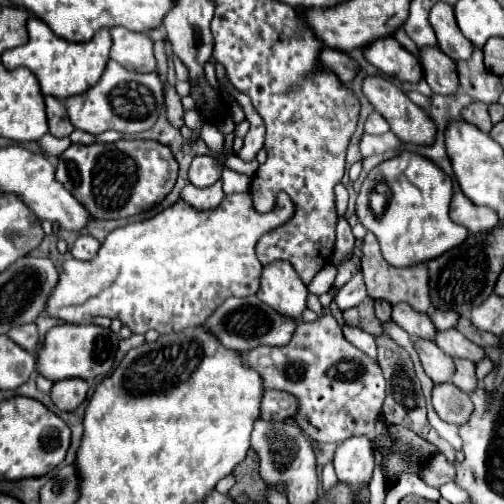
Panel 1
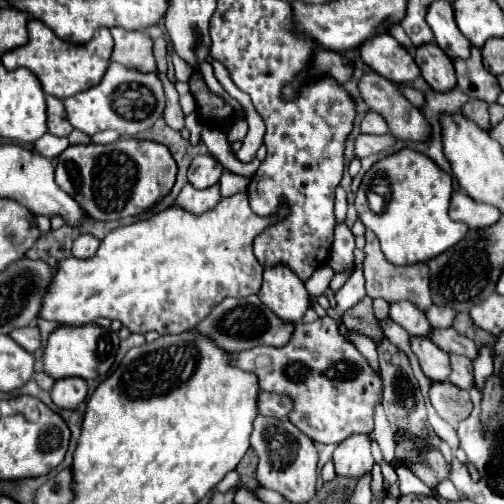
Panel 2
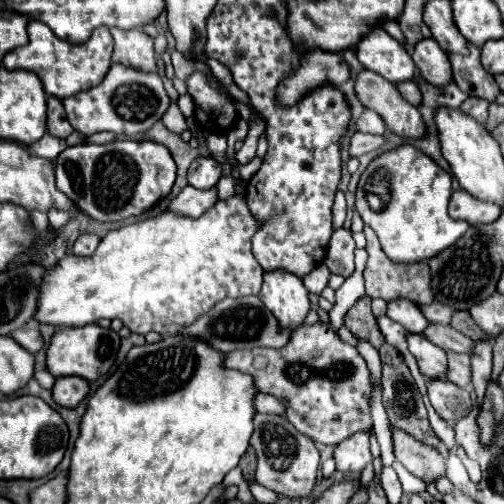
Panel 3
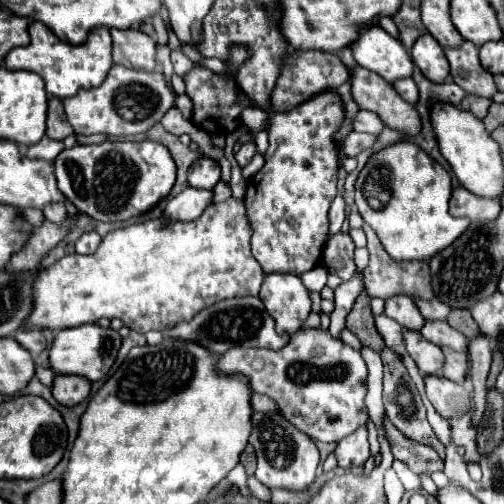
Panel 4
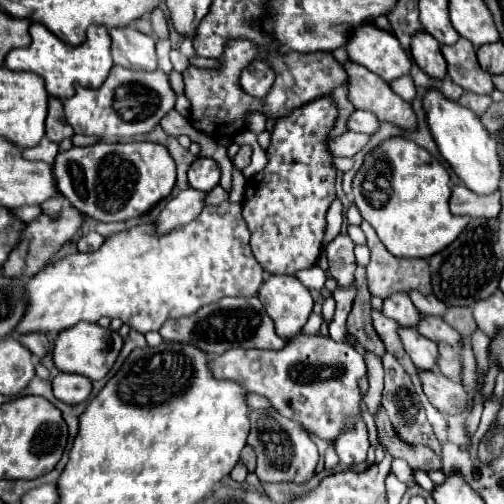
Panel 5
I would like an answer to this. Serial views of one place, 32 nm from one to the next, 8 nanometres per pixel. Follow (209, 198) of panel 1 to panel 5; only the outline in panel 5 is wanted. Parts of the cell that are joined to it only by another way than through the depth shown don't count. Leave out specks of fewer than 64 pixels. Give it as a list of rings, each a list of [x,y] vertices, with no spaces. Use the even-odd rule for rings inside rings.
[[[194,188],[182,190],[176,198],[172,198],[166,204],[166,208],[154,220],[154,232],[168,234],[178,226],[190,224],[204,208],[204,196],[206,196],[206,192],[196,192]]]

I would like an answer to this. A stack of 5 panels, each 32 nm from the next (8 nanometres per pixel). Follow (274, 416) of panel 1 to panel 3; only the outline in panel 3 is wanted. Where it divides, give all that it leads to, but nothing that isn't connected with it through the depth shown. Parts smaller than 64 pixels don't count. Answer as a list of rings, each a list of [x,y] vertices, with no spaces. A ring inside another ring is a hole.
[[[256,394],[254,408],[256,408],[256,412],[264,412],[264,414],[278,414],[278,416],[284,414],[284,402],[280,402],[268,394]]]

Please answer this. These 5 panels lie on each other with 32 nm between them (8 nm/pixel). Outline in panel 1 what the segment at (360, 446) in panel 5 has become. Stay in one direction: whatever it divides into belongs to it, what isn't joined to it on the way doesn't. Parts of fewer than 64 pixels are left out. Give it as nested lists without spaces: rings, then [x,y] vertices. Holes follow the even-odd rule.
[[[352,436],[338,444],[334,452],[334,468],[338,480],[350,482],[354,492],[358,492],[362,484],[368,484],[372,480],[372,442],[366,436]]]

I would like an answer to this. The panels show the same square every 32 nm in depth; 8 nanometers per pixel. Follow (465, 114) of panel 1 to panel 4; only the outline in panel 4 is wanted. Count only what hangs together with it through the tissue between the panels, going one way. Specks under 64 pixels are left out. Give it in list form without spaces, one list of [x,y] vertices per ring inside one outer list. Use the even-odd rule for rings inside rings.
[[[466,94],[464,98],[462,98],[462,102],[460,102],[460,108],[466,108],[466,110],[470,110],[476,118],[484,118],[486,116],[486,112],[488,112],[488,106],[492,104],[492,100],[490,98],[482,98],[482,96],[472,96],[472,94]]]

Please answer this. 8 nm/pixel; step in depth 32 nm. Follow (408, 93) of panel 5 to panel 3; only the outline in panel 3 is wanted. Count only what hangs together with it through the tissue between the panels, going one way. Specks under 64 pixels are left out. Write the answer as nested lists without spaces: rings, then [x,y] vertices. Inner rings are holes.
[[[406,80],[406,82],[398,82],[396,84],[396,88],[398,88],[398,92],[410,102],[410,104],[414,104],[414,106],[418,106],[420,104],[420,90],[418,90],[418,86],[412,82],[412,80]]]

